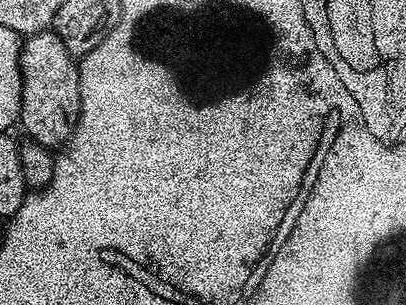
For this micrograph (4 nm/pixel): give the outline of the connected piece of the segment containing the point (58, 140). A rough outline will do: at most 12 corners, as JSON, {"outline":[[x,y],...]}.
{"outline":[[55,31],[20,51],[19,128],[49,151],[80,118],[80,67]]}

